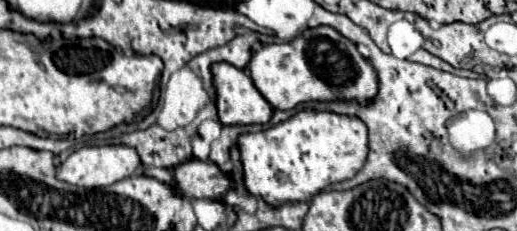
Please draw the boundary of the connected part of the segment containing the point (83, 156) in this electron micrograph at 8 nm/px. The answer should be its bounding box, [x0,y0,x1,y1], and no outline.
[57,144,141,188]

